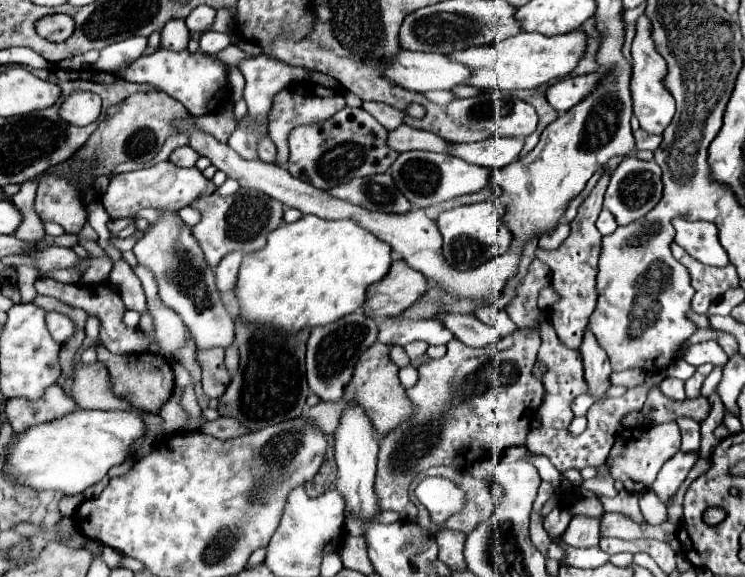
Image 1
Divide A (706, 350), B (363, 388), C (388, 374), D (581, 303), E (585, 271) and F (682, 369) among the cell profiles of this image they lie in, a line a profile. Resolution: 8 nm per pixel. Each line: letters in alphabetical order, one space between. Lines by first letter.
A
B C
D E
F

